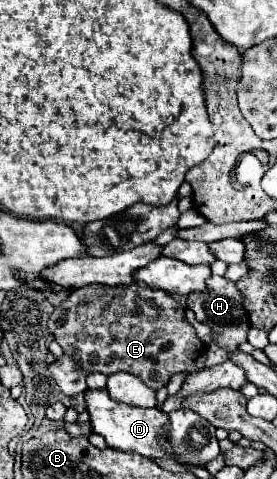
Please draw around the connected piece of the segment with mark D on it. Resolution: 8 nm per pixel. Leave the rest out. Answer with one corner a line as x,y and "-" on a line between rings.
88,390
86,392
86,410
90,412
90,424
92,432
106,438
106,444
120,452
130,454
142,454
150,458
164,458
174,460
172,454
164,454
164,448
160,446
160,428
168,426
168,414
164,414
158,408
136,408
114,402
106,390

